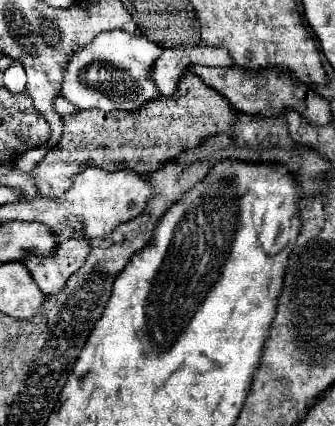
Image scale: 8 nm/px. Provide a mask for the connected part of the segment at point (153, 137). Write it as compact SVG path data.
M185 71L179 77L173 95L159 95L157 99L149 99L137 111L105 113L101 109L87 109L75 111L61 119L63 137L33 169L33 181L39 193L47 197L59 197L67 191L67 185L73 177L71 165L81 169L85 165L103 163L103 159L131 163L127 165L129 169L133 169L133 159L155 161L157 165L161 165L169 159L175 159L183 149L195 147L205 137L227 131L235 123L235 111L223 95L205 85L197 75Z

